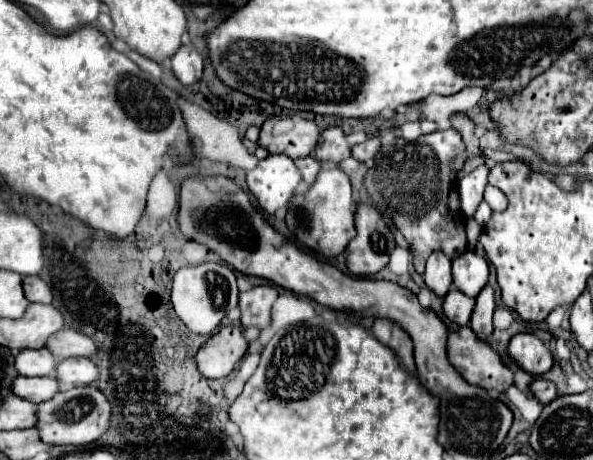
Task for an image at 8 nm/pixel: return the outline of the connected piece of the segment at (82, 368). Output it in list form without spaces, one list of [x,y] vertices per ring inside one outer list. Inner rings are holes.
[[[71,357],[71,359],[63,359],[57,363],[55,377],[65,387],[89,385],[99,377],[99,371],[93,365],[93,361],[87,357]]]

